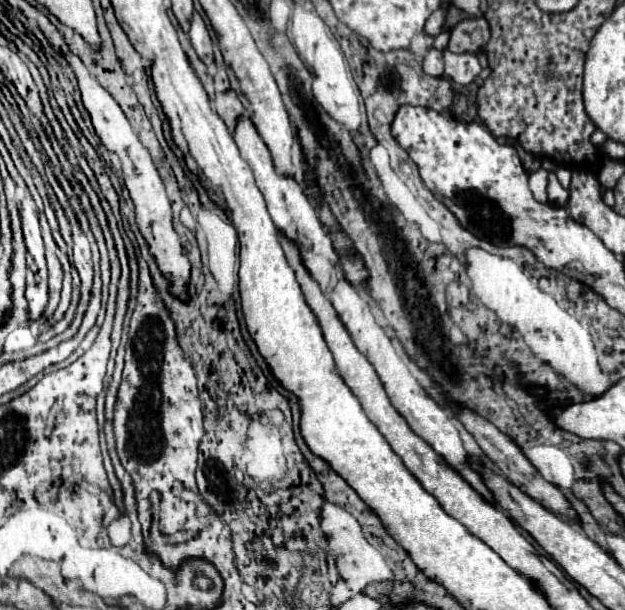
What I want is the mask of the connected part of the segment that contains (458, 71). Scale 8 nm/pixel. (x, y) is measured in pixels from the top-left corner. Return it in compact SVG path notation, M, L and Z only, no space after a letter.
M448 49L442 51L444 55L444 67L446 67L446 77L452 79L458 85L468 85L474 81L474 77L480 73L480 63L478 57L472 53L462 53L456 55Z

